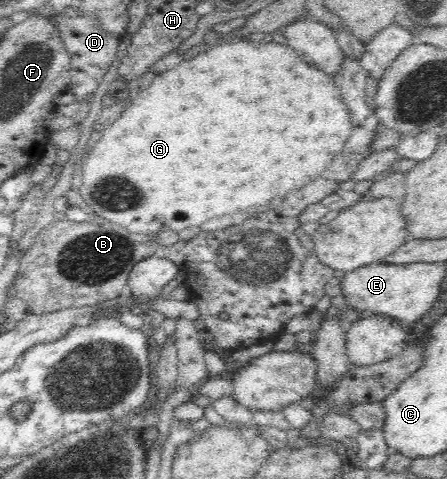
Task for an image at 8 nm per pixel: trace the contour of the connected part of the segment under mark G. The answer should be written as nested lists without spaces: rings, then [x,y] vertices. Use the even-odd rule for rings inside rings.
[[[245,39],[209,47],[208,50],[193,58],[183,59],[177,67],[155,76],[149,87],[139,90],[133,96],[135,103],[129,103],[111,127],[106,126],[96,132],[86,158],[81,161],[83,175],[77,188],[85,199],[85,203],[89,205],[91,216],[101,217],[110,223],[121,225],[132,233],[157,235],[166,230],[181,231],[187,227],[199,227],[213,217],[234,215],[235,211],[245,212],[251,207],[261,207],[275,197],[286,197],[324,173],[332,165],[336,155],[341,153],[341,149],[345,147],[351,135],[353,129],[351,117],[349,117],[347,105],[341,99],[341,89],[337,87],[337,83],[331,79],[331,76],[323,73],[313,64],[309,65],[309,62],[299,59],[297,55],[298,53],[286,43],[261,43]],[[271,65],[275,65],[275,69],[271,69],[269,73],[253,73],[253,71],[261,71],[261,67],[271,67]]]

